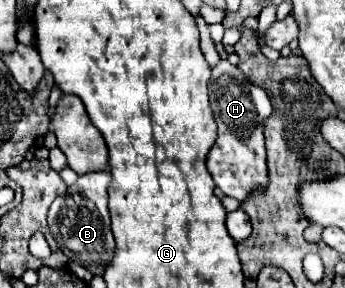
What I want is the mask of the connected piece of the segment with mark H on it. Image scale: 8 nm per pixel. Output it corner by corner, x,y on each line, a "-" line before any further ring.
221,60
211,74
211,84
209,90
213,92
211,96
211,108
215,114
215,122
217,122
217,140
213,144
213,148
207,154
207,168
215,180
215,184
227,194
237,198
239,202
245,200
245,196
249,192
253,192
255,188
265,188
267,186
267,164
265,164
265,144
263,144
263,120
265,116
271,114
271,100
267,98
267,94
253,86
243,72
239,72
237,66
231,66
227,60

